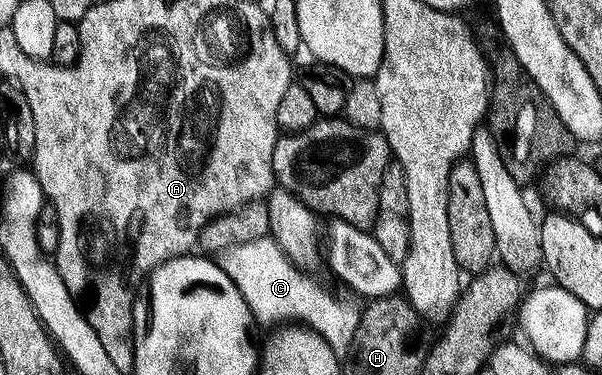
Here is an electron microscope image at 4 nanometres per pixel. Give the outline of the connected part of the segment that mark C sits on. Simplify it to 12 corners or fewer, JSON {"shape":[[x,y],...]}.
{"shape":[[268,235],[222,250],[260,326],[302,323],[346,354],[360,310]]}

